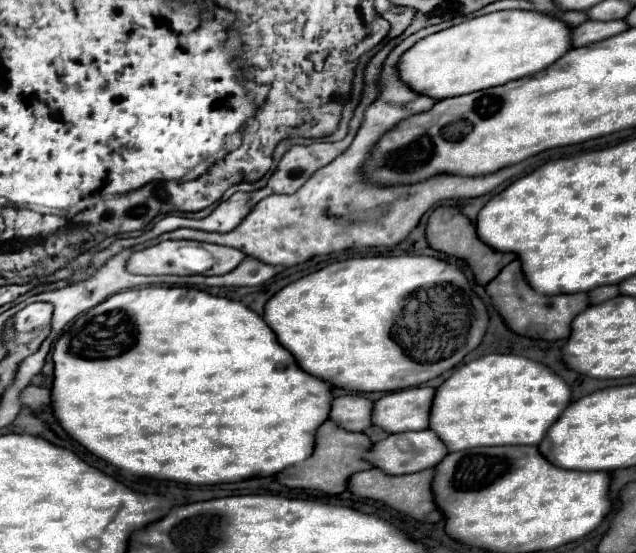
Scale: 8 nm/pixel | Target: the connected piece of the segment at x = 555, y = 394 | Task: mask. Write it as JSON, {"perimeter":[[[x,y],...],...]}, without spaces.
{"perimeter":[[[486,354],[468,364],[460,364],[434,394],[430,406],[430,430],[446,444],[450,452],[478,446],[538,446],[546,430],[558,420],[558,414],[570,404],[568,384],[544,364],[516,354]]]}

